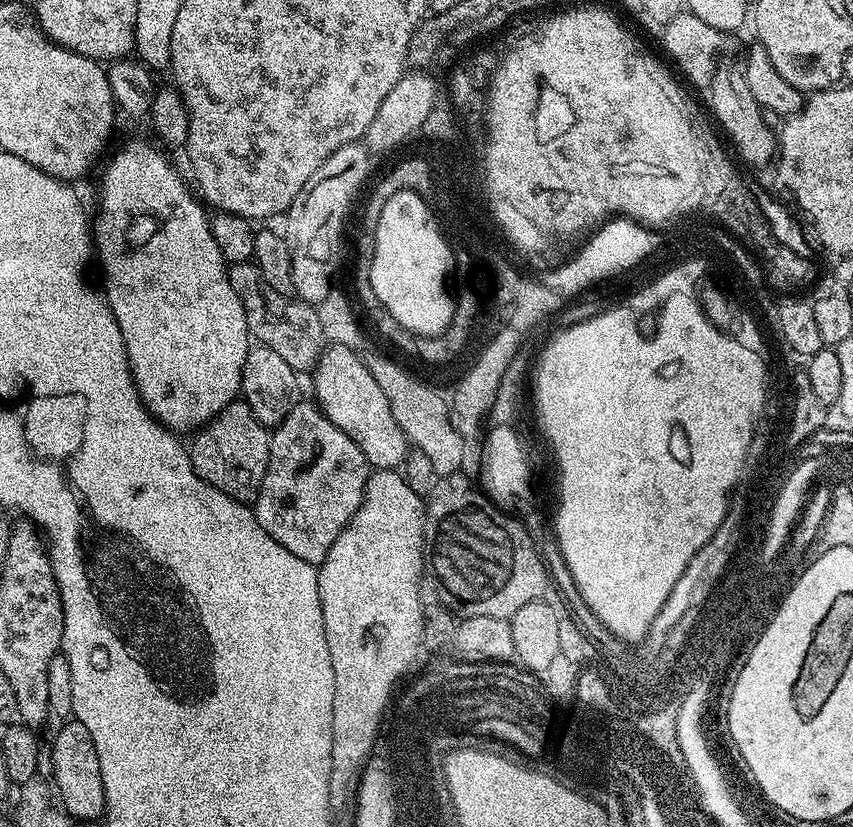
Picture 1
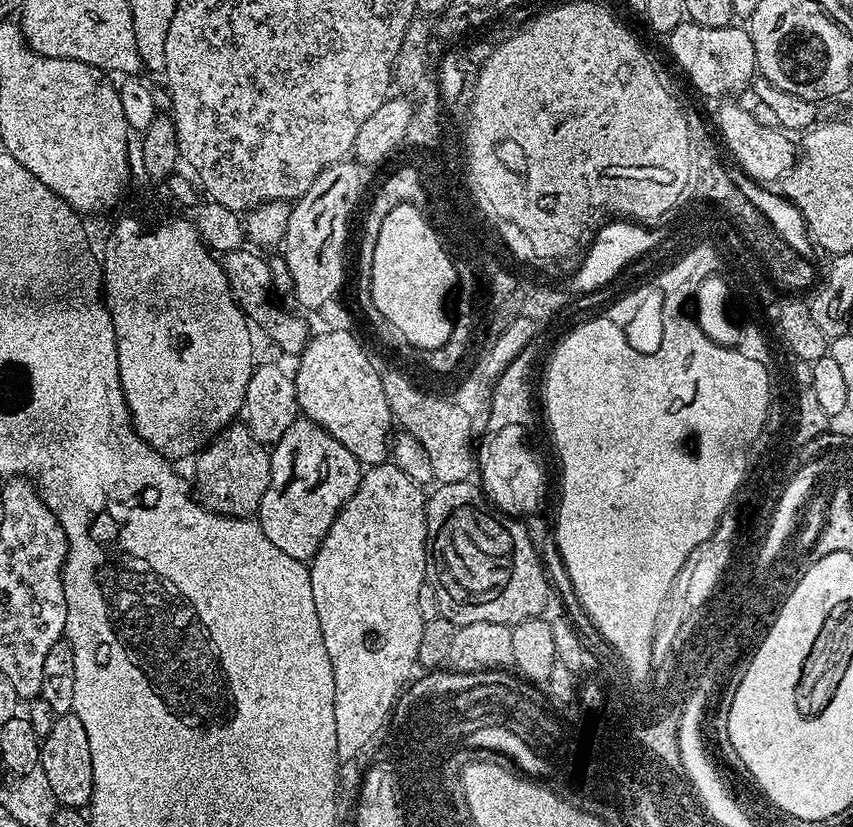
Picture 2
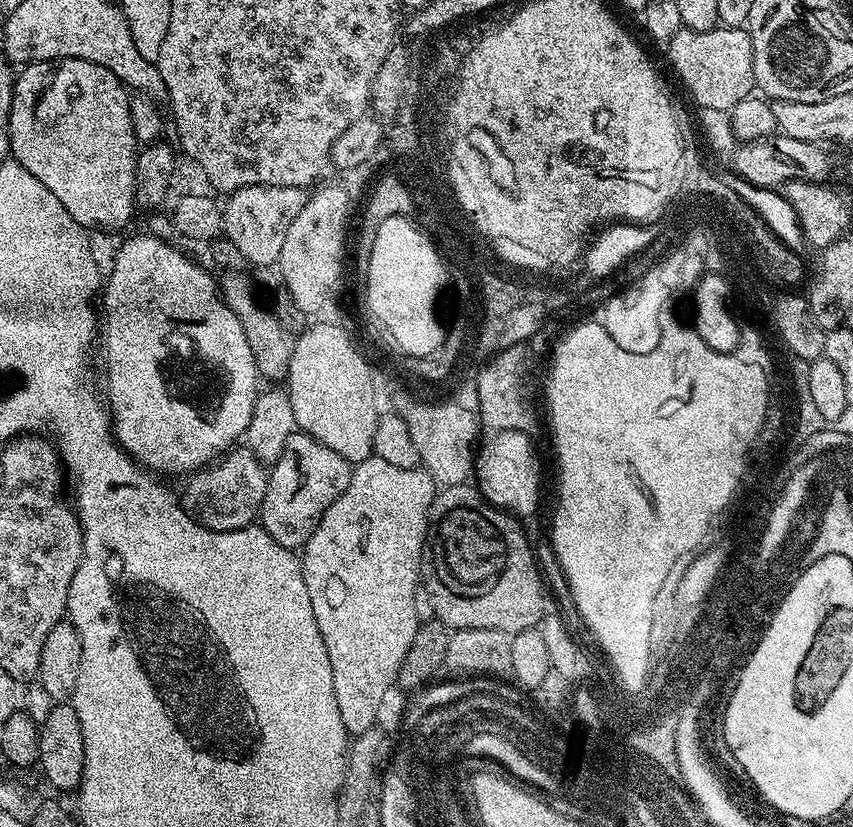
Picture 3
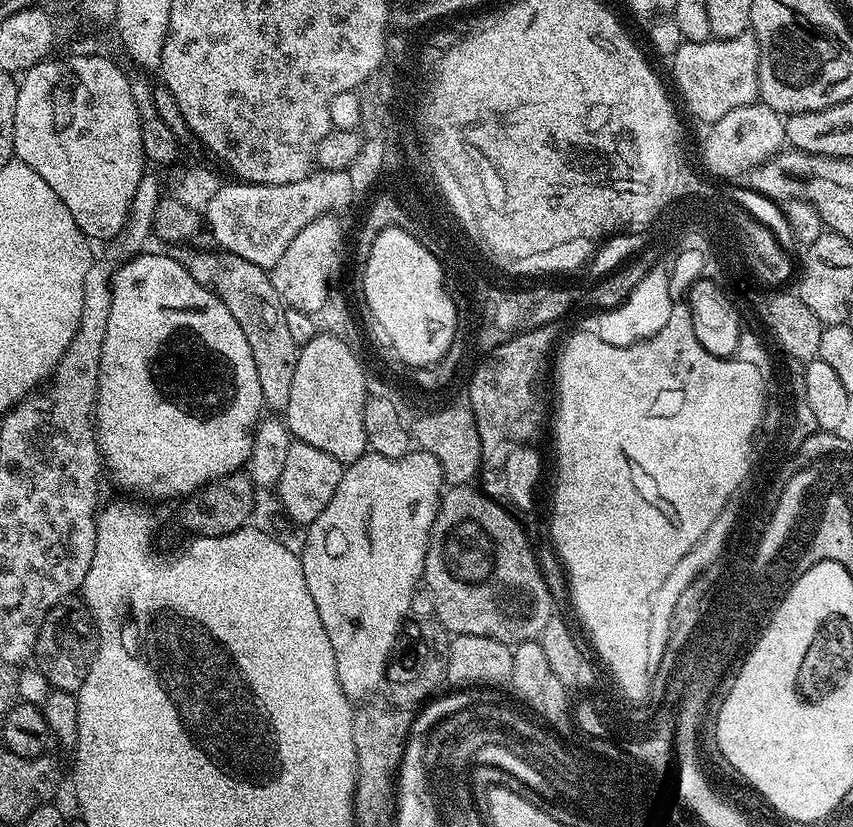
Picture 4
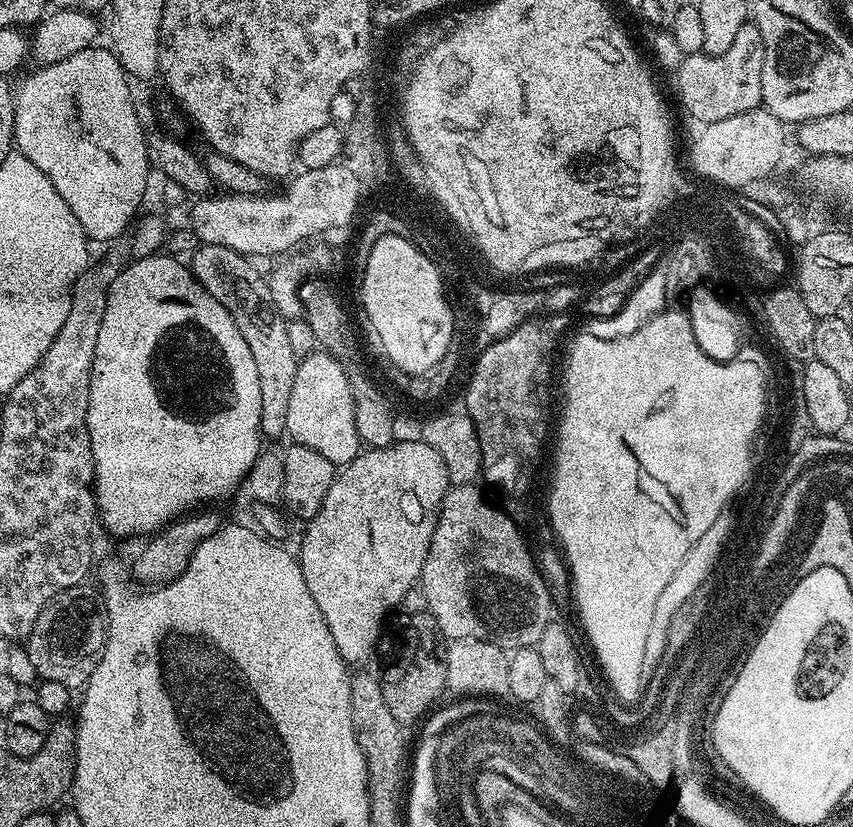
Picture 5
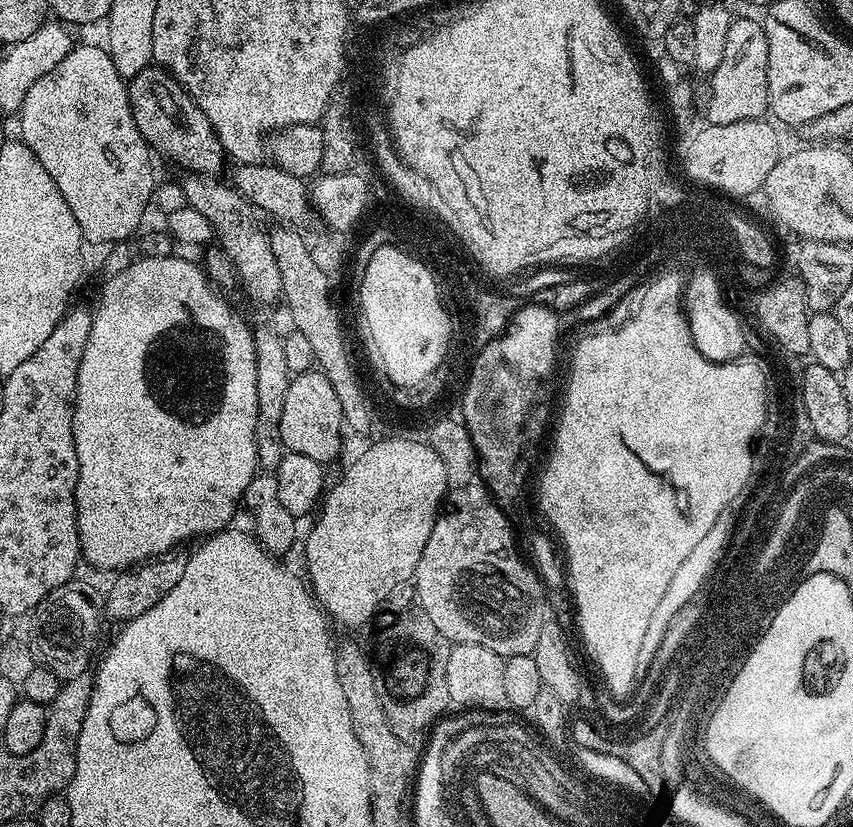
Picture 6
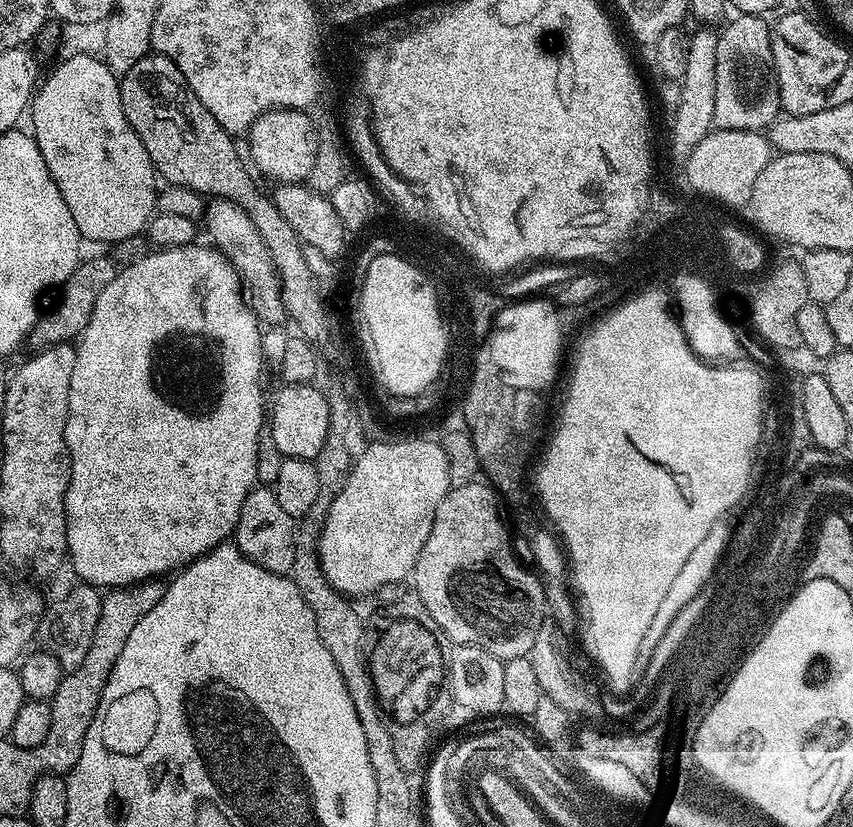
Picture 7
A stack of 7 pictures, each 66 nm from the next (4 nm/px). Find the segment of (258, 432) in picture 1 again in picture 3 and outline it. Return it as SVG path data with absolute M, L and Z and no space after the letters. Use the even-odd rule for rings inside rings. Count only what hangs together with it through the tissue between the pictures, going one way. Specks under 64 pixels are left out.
M236 446L219 460L191 473L187 477L182 503L189 514L201 524L218 532L233 532L253 527L266 498L269 469L246 446Z

